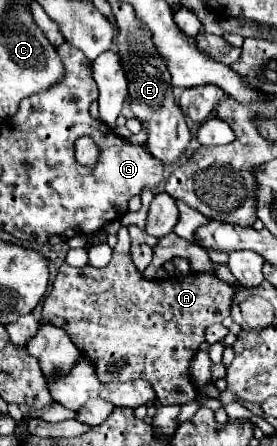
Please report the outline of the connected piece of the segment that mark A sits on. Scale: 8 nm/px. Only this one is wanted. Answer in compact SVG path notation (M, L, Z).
M121 226L117 232L117 246L113 252L113 260L109 266L97 270L93 266L73 268L63 264L57 272L57 278L53 282L53 290L43 302L41 310L41 322L53 324L63 328L73 344L81 350L85 358L89 358L95 364L97 378L107 382L127 382L137 378L147 378L159 398L159 404L171 406L171 404L185 404L191 402L197 392L189 376L189 362L199 350L199 346L205 342L205 330L211 324L223 322L223 316L229 316L231 304L233 304L233 288L211 276L211 274L187 274L187 276L173 276L173 278L159 278L159 280L147 280L141 276L141 272L135 268L133 262L127 262L123 254L129 254L129 234L127 228Z

